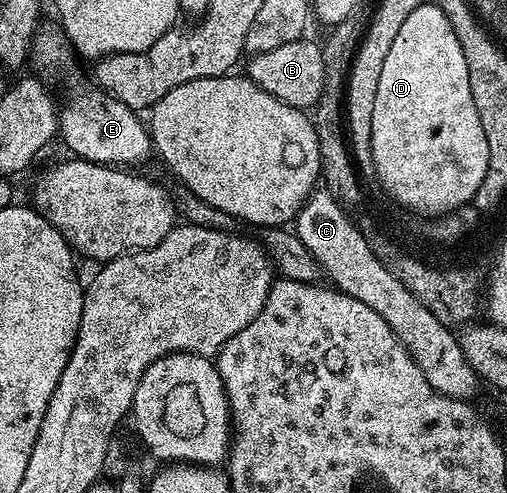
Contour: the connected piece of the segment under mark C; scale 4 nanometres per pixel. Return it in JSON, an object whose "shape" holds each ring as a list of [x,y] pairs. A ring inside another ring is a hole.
{"shape":[[[324,190],[314,191],[305,199],[305,205],[297,212],[295,231],[303,246],[315,254],[322,273],[329,276],[328,283],[338,292],[354,296],[363,306],[371,306],[387,326],[397,335],[401,345],[411,354],[419,370],[435,391],[454,400],[474,399],[479,378],[475,370],[463,358],[461,343],[457,341],[454,329],[448,323],[440,321],[436,314],[419,302],[403,283],[399,282],[375,258],[374,251],[368,246],[368,240],[361,228],[353,225],[353,220],[344,207],[337,203],[331,193]]]}

